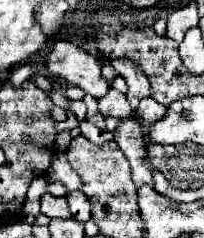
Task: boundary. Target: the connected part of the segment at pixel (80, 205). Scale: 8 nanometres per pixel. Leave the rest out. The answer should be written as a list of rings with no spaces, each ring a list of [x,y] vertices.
[[[74,190],[74,192],[68,192],[66,194],[66,200],[68,200],[68,206],[70,206],[70,212],[74,218],[86,222],[90,220],[90,202],[88,198],[80,192],[80,190]]]

